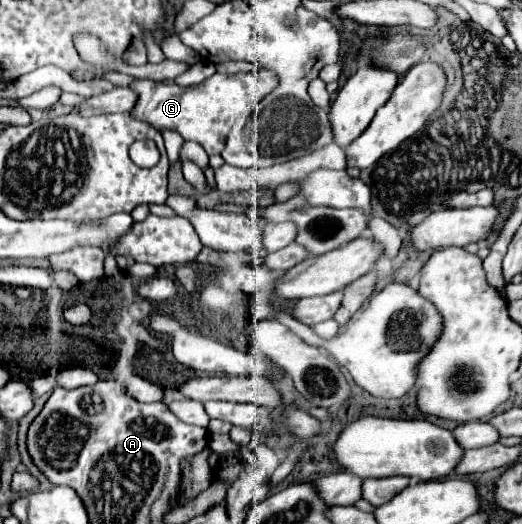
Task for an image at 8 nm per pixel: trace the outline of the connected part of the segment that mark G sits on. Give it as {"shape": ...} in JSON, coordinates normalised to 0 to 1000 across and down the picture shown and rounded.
{"shape":[[[510,132],[452,143],[410,139],[383,162],[364,166],[349,166],[341,158],[303,158],[287,151],[257,151],[245,166],[261,170],[264,189],[257,208],[249,208],[245,216],[268,223],[268,231],[284,231],[284,239],[299,246],[341,250],[356,269],[375,269],[379,277],[387,277],[398,296],[421,296],[448,227],[471,212],[475,197],[498,197],[529,166],[529,158],[529,143]]]}

